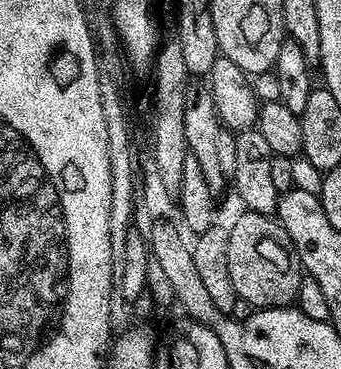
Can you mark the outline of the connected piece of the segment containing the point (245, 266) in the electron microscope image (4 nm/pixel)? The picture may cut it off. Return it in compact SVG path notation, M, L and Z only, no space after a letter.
M248 209L242 212L234 223L228 224L227 266L237 297L255 309L290 306L299 293L303 268L289 240L285 238L285 230L273 215Z

